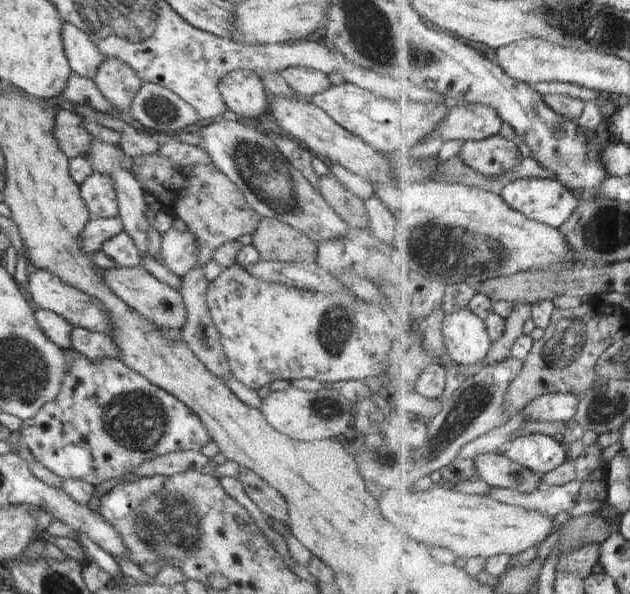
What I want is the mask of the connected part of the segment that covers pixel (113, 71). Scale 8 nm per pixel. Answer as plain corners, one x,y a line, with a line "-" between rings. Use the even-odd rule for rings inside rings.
104,57
92,81
103,96
113,103
117,114
125,118
128,117
133,98
144,83
134,68
111,57

